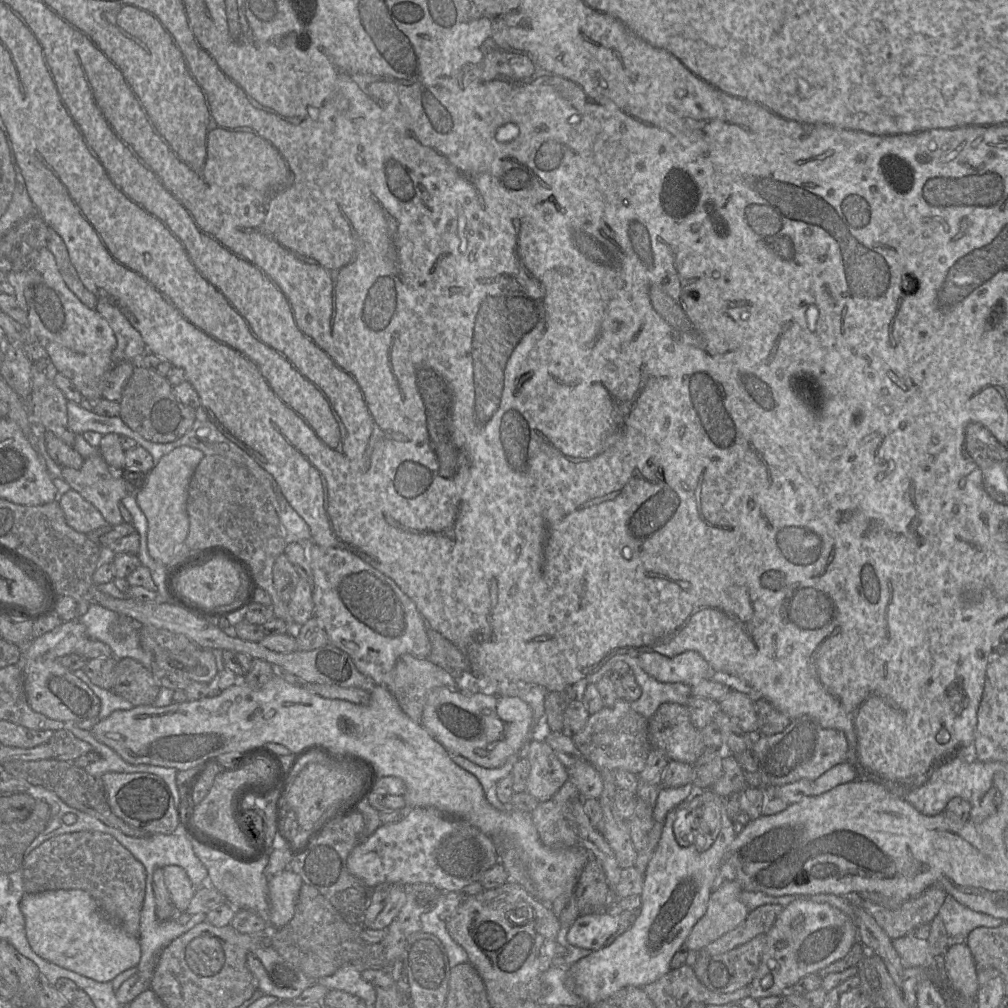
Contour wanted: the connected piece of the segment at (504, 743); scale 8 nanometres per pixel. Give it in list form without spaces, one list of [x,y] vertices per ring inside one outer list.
[[[444,687],[435,688],[429,693],[424,709],[423,709],[421,724],[426,730],[428,730],[431,733],[431,735],[440,744],[442,744],[446,748],[446,750],[449,753],[463,756],[467,758],[468,760],[470,760],[471,762],[481,767],[488,768],[488,769],[499,768],[506,763],[506,761],[508,760],[510,756],[514,754],[518,754],[518,753],[524,753],[528,742],[532,739],[545,742],[544,740],[545,733],[552,732],[552,731],[549,731],[549,729],[545,726],[545,721],[543,721],[540,726],[534,728],[534,717],[533,717],[532,709],[526,702],[524,702],[518,697],[485,694],[482,692],[464,693],[460,691],[459,689],[453,690],[449,688],[444,688]]]

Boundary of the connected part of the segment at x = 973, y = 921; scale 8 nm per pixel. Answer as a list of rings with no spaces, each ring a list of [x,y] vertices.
[[[947,895],[937,914],[941,917],[949,937],[949,946],[955,942],[964,943],[968,934],[977,927],[998,927],[1006,920],[995,918],[985,913],[976,912],[959,903],[955,898]]]

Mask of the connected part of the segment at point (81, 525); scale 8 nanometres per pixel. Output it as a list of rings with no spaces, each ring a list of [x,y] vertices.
[[[73,489],[59,496],[57,500],[67,524],[77,532],[88,534],[109,525],[100,511]]]

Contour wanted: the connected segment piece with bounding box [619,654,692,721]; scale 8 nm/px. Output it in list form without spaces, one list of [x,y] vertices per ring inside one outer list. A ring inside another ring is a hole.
[[[620,654],[619,660],[625,661],[629,665],[630,672],[633,673],[642,689],[641,696],[629,704],[648,721],[662,703],[686,704],[692,695],[691,687],[688,684],[660,682],[647,674],[641,667],[636,655]]]

